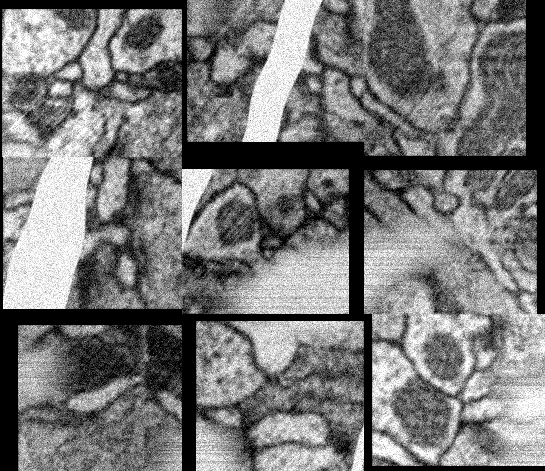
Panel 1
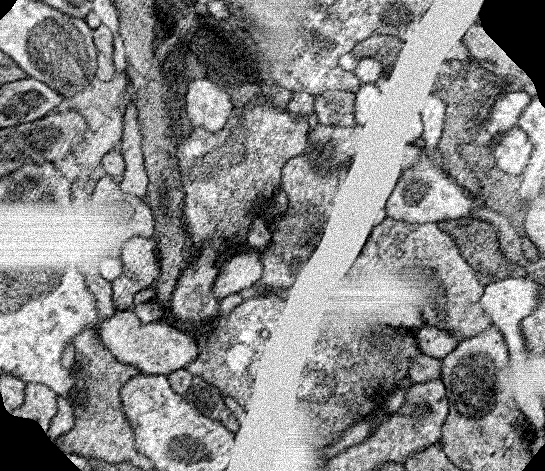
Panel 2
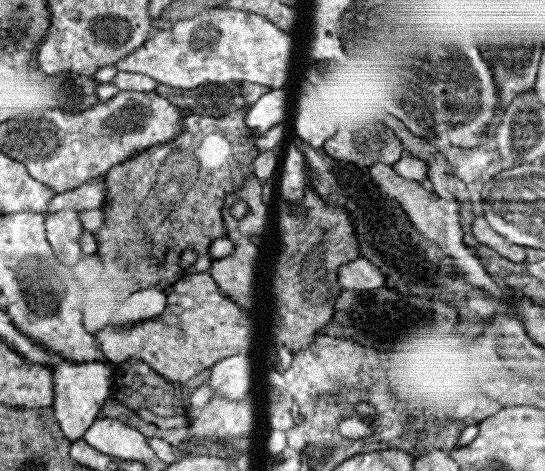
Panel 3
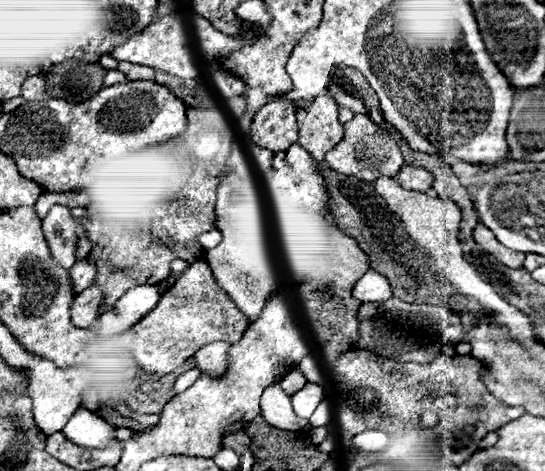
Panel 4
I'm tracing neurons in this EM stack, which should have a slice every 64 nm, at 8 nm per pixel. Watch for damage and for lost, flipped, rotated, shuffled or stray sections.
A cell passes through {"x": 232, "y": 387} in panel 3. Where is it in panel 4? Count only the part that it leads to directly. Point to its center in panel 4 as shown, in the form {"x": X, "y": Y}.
{"x": 213, "y": 358}

